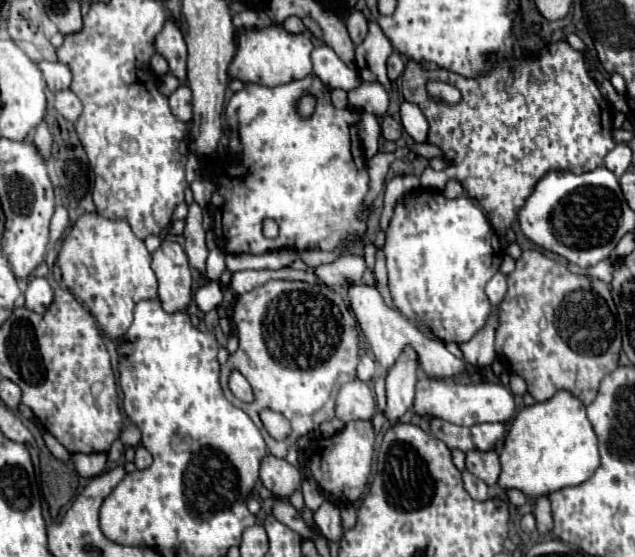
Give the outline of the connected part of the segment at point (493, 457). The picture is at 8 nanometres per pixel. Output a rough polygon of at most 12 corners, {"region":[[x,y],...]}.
{"region":[[496,451],[466,453],[466,469],[498,487],[502,465]]}

